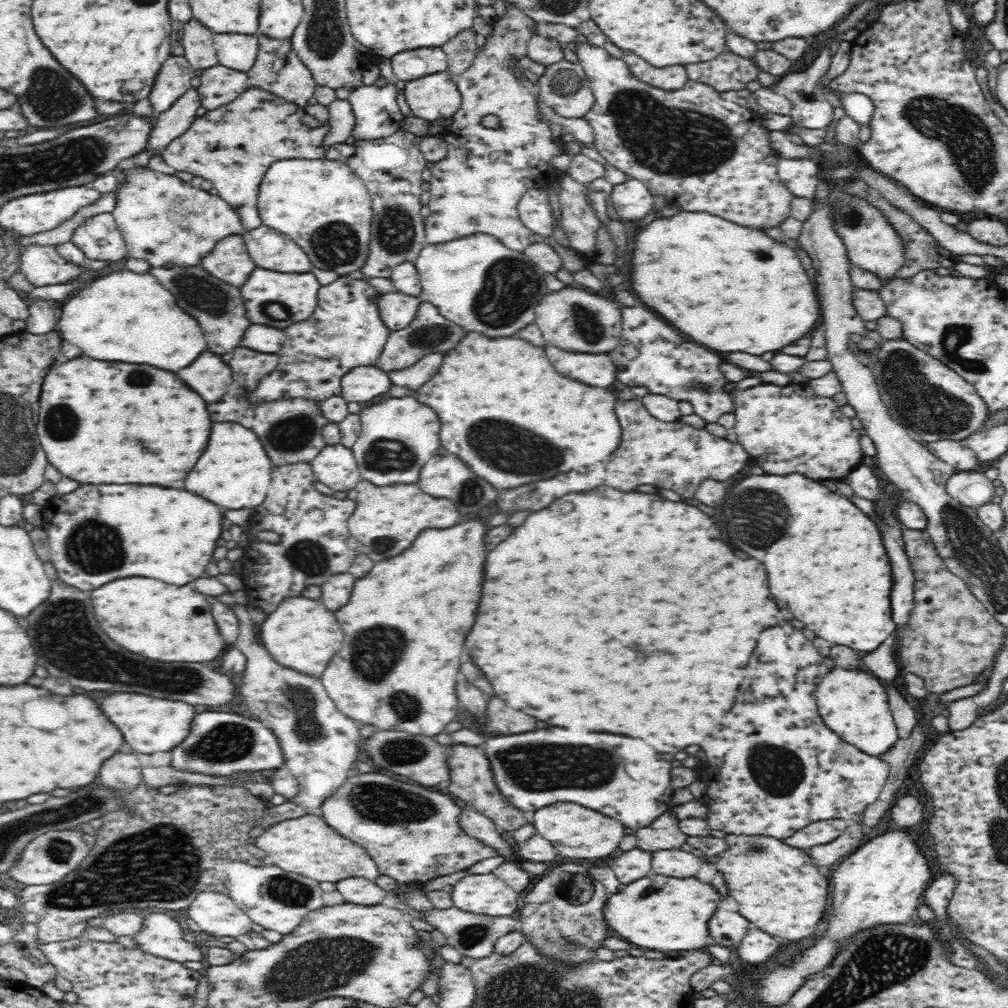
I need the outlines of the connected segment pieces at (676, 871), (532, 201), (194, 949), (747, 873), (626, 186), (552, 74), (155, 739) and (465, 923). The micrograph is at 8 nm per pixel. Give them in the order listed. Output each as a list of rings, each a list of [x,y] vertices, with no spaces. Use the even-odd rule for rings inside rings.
[[[681,849],[658,850],[651,853],[652,873],[675,877],[695,876],[704,860]]]
[[[539,188],[527,190],[517,206],[520,220],[524,225],[544,238],[552,235],[554,230],[554,215],[548,195],[548,191]]]
[[[163,912],[145,915],[142,930],[133,936],[136,947],[153,956],[175,962],[201,962],[202,952],[196,944],[183,938],[176,920]]]
[[[727,834],[728,850],[714,858],[716,870],[722,870],[728,882],[730,896],[738,902],[738,912],[750,920],[758,930],[782,943],[810,940],[820,918],[825,916],[828,900],[828,877],[812,868],[807,851],[794,848],[771,836],[744,836]]]
[[[628,178],[624,183],[614,185],[609,197],[616,214],[623,221],[640,221],[652,210],[653,196],[647,186],[636,179]]]
[[[566,59],[548,65],[540,77],[540,95],[550,109],[565,118],[583,118],[593,108],[594,91],[582,65]]]
[[[112,692],[98,700],[98,704],[102,714],[122,732],[122,738],[128,744],[128,748],[142,754],[172,750],[188,736],[190,721],[196,714],[194,706],[190,704],[166,698],[152,698],[136,692]]]
[[[434,908],[428,912],[422,912],[422,925],[427,928],[437,929],[446,937],[448,945],[453,947],[461,956],[468,956],[473,961],[490,957],[494,952],[494,946],[498,938],[518,930],[518,920],[510,916],[490,916],[474,912],[464,912],[460,908]]]

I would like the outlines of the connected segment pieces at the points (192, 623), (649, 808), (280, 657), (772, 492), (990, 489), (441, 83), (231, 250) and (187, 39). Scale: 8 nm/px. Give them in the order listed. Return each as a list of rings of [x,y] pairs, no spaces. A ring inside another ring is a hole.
[[[130,576],[130,578],[118,578],[112,580],[106,586],[100,586],[92,592],[94,612],[98,616],[100,628],[122,648],[128,652],[146,656],[150,660],[160,662],[210,662],[216,660],[218,652],[228,648],[226,640],[220,636],[218,626],[214,622],[214,616],[210,612],[210,604],[206,602],[206,596],[196,592],[195,584],[189,582],[184,586],[174,584],[162,584],[160,580],[144,578],[144,576]]]
[[[538,728],[538,730],[532,730],[532,732],[524,732],[524,734],[514,735],[501,735],[498,737],[487,737],[486,741],[482,745],[484,754],[488,757],[490,763],[490,770],[496,785],[496,788],[500,791],[500,794],[507,800],[508,803],[513,804],[520,810],[538,810],[544,808],[544,806],[552,806],[556,802],[572,802],[572,804],[578,804],[578,806],[584,806],[584,808],[590,808],[590,810],[596,810],[608,818],[614,818],[618,822],[622,822],[624,827],[632,828],[634,831],[638,829],[650,826],[653,820],[656,820],[659,816],[662,816],[669,809],[672,808],[671,796],[675,789],[671,787],[668,780],[670,780],[670,762],[662,760],[660,754],[656,754],[650,746],[646,746],[642,740],[636,740],[636,738],[630,738],[630,736],[620,736],[620,734],[606,734],[606,732],[586,732],[586,730],[568,730],[568,728]]]
[[[290,598],[284,600],[262,624],[260,624],[260,642],[268,650],[268,654],[288,668],[294,668],[300,672],[310,673],[312,676],[320,677],[330,662],[330,658],[342,648],[344,634],[330,610],[324,608],[318,600],[308,598]],[[322,624],[326,628],[326,634],[312,634],[312,628]]]
[[[798,472],[784,476],[748,476],[728,492],[722,506],[722,522],[734,546],[764,562],[768,570],[770,592],[784,600],[794,616],[804,622],[806,628],[814,630],[816,636],[834,644],[850,646],[854,650],[872,652],[892,634],[892,562],[878,526],[866,518],[848,498],[830,492],[826,486],[812,482]]]
[[[956,470],[946,482],[946,493],[969,507],[994,502],[995,485],[984,474],[974,471]]]
[[[447,70],[405,83],[403,95],[412,116],[426,121],[453,118],[462,97]]]
[[[230,236],[220,240],[216,248],[200,264],[210,276],[220,278],[233,287],[242,286],[250,274],[256,270],[256,264],[250,260],[242,236]]]
[[[196,20],[184,23],[182,29],[183,55],[199,73],[219,64],[213,39],[214,33],[204,28],[202,24],[198,24]]]

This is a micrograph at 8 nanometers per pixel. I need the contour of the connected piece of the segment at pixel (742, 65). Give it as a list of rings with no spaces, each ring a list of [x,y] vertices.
[[[730,51],[712,60],[685,66],[689,79],[706,84],[720,92],[742,90],[748,82],[757,80],[759,68],[753,59],[738,57]]]

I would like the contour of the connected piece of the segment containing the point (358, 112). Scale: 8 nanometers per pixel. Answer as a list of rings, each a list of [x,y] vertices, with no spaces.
[[[362,84],[350,91],[348,100],[355,117],[351,136],[355,140],[378,140],[403,128],[406,116],[398,106],[398,90],[394,84]]]

